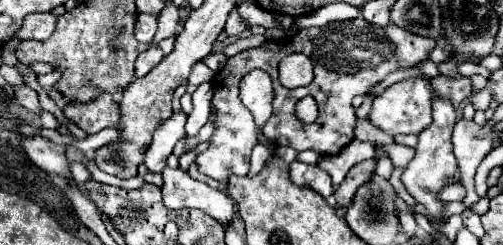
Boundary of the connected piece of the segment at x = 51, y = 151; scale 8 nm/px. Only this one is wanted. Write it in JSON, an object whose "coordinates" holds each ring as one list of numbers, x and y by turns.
{"coordinates":[[42,135,22,137,20,145,34,165,38,165,40,169,44,169,48,173,54,173,56,177,60,177,64,181,72,181,72,175,68,169,68,159,64,155,66,147,54,145,48,139,44,139]]}

